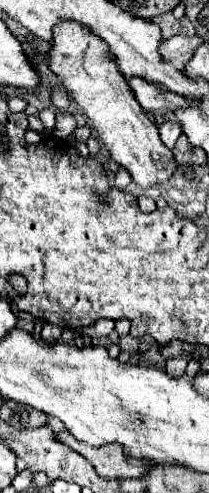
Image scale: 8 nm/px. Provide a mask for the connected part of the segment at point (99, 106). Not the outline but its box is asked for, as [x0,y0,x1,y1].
[46,19,176,189]

